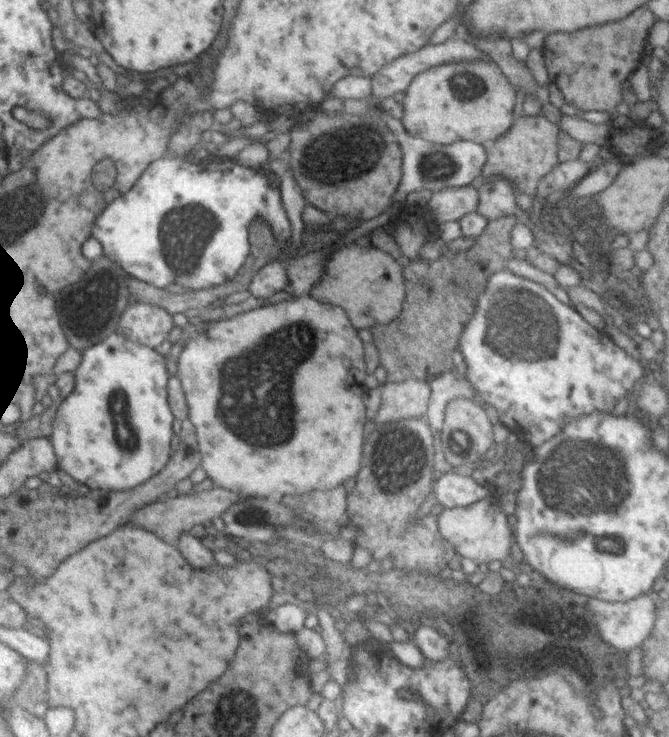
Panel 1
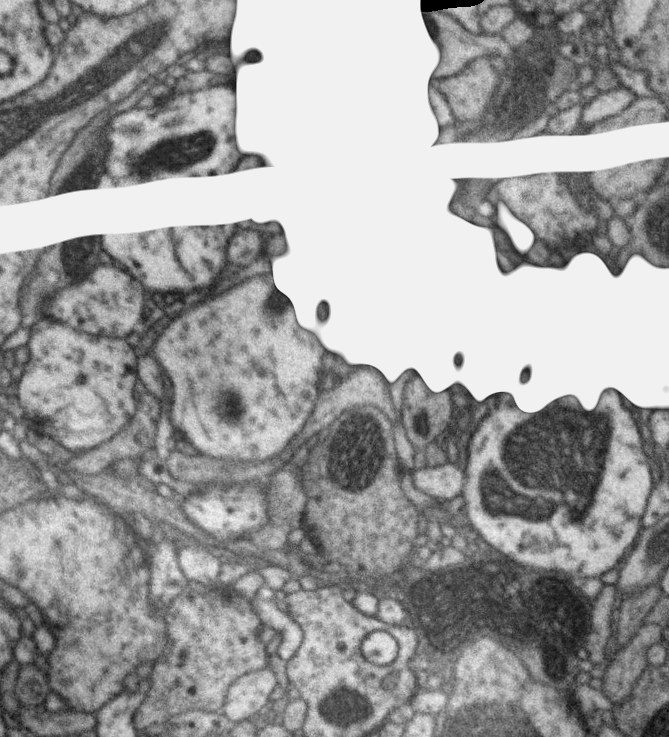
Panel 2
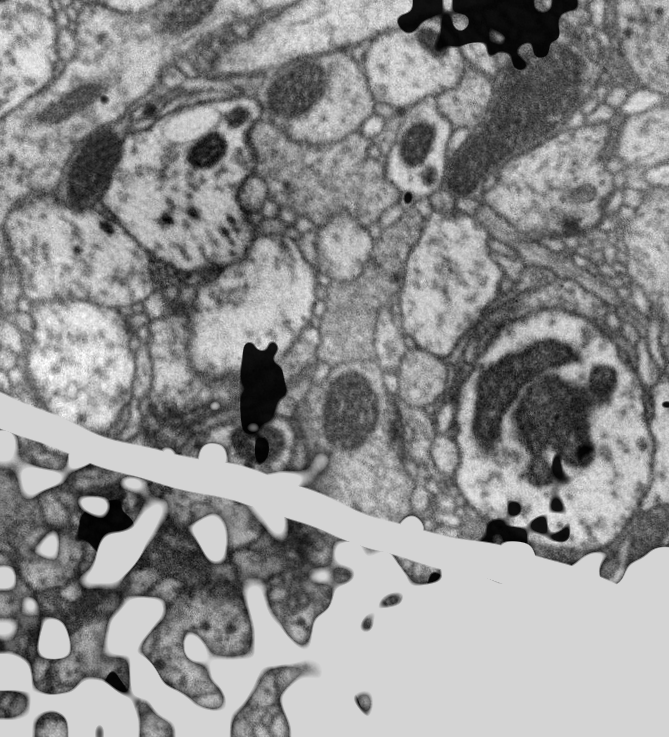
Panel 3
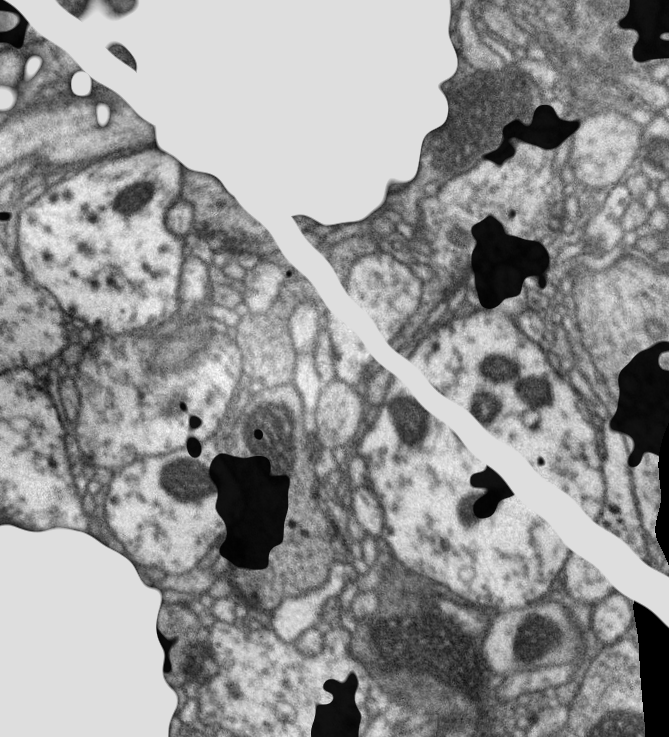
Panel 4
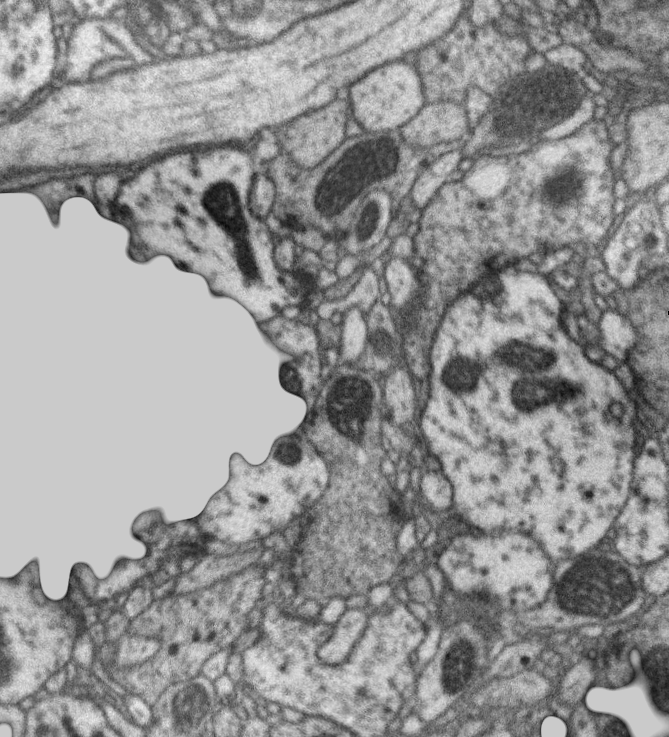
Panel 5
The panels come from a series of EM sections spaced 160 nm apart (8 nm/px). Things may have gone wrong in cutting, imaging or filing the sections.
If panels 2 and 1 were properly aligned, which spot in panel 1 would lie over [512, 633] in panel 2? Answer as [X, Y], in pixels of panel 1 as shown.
[550, 667]

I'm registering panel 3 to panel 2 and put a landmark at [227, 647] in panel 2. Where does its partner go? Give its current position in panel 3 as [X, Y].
[222, 638]

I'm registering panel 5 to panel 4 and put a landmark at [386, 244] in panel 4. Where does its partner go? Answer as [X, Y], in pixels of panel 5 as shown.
[415, 239]

